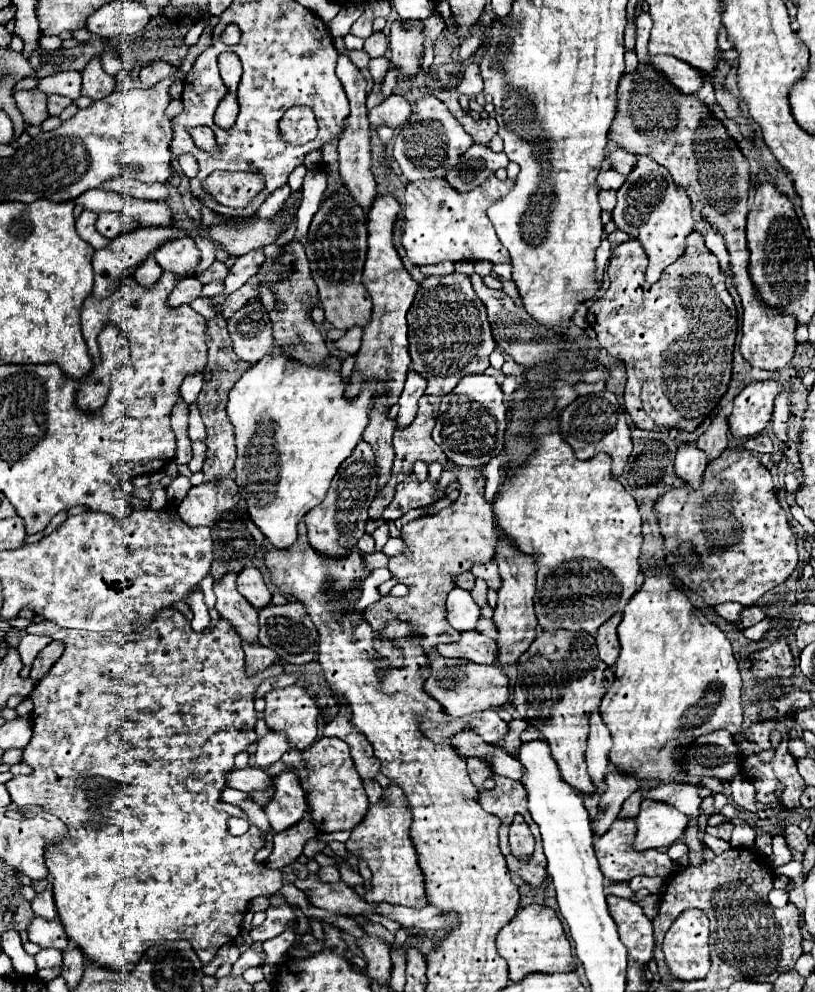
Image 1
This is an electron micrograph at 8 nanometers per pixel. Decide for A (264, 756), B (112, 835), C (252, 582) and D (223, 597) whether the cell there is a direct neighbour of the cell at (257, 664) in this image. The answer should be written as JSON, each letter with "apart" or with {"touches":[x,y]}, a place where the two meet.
{"A":"apart","B":{"touches":[244,662]},"C":"apart","D":{"touches":[249,641]}}

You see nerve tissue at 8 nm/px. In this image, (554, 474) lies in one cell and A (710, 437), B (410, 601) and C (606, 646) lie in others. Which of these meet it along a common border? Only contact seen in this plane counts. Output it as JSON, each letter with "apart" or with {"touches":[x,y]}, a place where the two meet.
{"A":"apart","B":{"touches":[494,518]},"C":{"touches":[605,621]}}

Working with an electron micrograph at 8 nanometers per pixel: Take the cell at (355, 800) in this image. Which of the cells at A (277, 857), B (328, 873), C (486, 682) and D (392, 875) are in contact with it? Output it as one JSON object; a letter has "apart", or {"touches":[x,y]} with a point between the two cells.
{"A":{"touches":[313,819]},"B":"apart","C":"apart","D":{"touches":[360,822]}}

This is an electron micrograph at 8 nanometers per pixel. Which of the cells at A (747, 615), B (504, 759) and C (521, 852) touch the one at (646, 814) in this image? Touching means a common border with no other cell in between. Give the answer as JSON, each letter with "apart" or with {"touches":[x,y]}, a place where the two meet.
{"A":"apart","B":"apart","C":"apart"}

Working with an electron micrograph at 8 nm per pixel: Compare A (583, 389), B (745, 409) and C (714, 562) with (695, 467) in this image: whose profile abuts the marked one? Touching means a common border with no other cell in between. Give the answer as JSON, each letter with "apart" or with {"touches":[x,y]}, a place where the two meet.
{"A":"apart","B":"apart","C":{"touches":[700,478]}}

